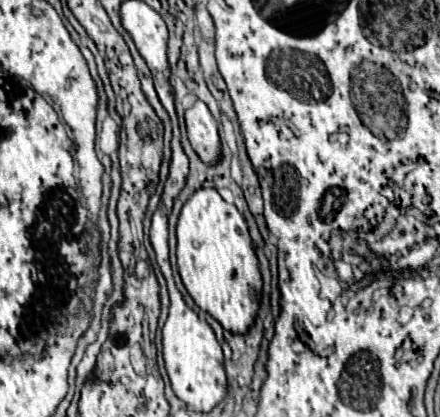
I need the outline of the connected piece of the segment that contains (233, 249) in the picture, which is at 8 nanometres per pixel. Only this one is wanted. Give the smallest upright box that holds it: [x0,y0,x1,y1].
[176,189,262,335]

